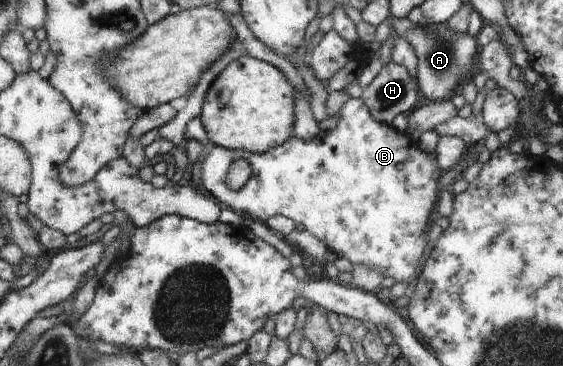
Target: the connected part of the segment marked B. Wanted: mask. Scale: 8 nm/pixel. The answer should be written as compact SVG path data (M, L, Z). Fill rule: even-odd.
M350 97L336 117L339 122L336 130L320 132L308 140L293 134L284 144L262 154L213 145L202 164L202 184L217 202L224 202L252 220L263 222L276 215L290 217L322 240L338 257L345 256L354 265L375 268L383 278L390 276L396 283L410 283L416 276L418 261L428 242L431 228L428 218L434 204L438 204L436 189L442 181L435 152L422 151L406 131L399 132L391 125L374 120L361 98ZM239 158L250 163L252 174L239 191L234 191L227 185L225 176L230 165Z

